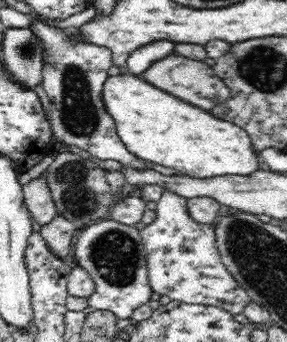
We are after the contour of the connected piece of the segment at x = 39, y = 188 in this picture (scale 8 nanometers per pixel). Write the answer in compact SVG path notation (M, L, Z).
M40 174L22 186L24 202L36 227L46 225L57 214L46 176Z

